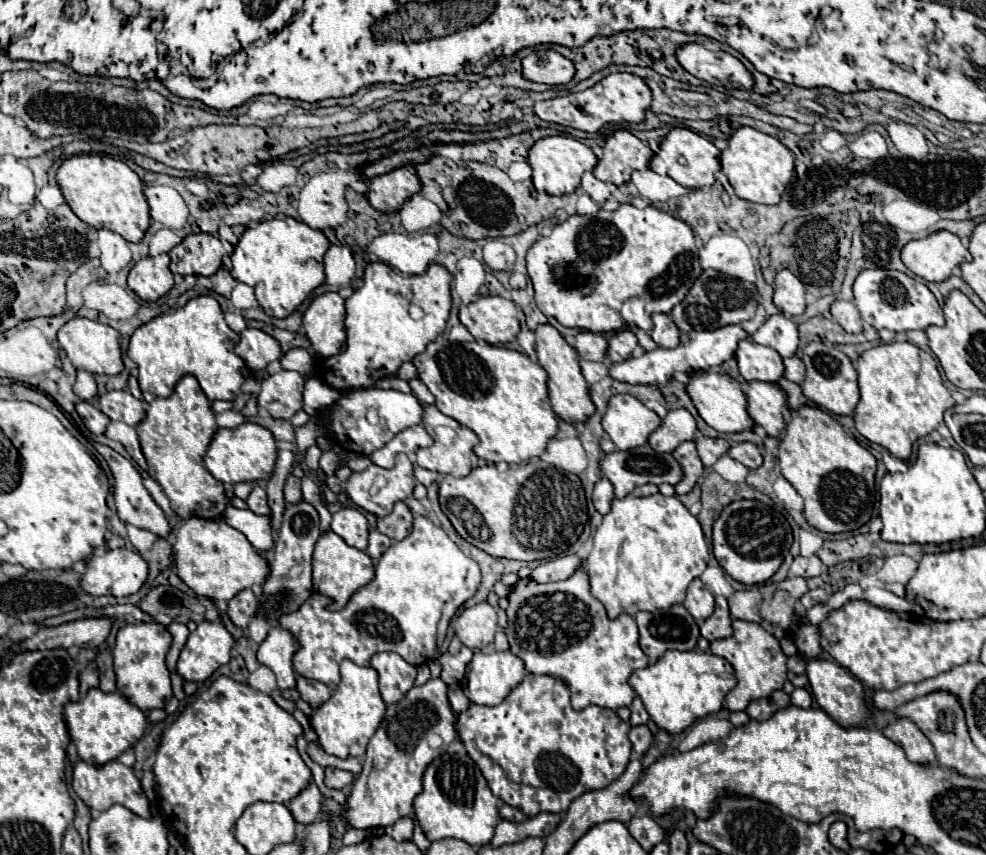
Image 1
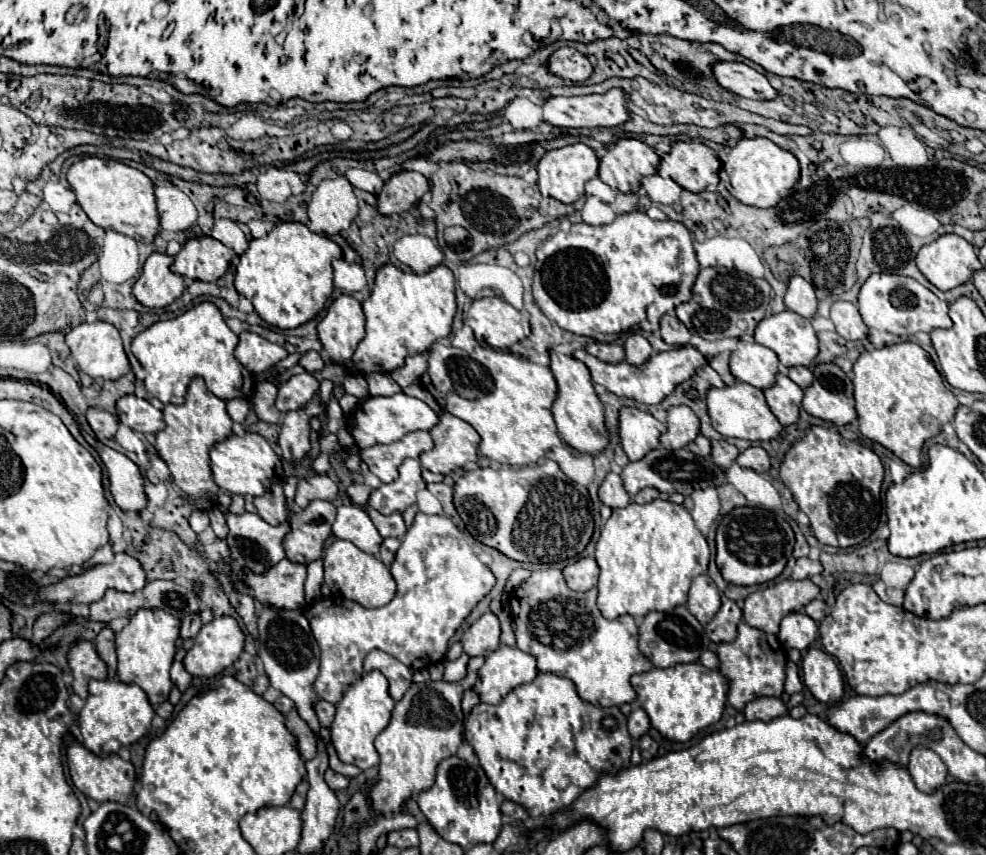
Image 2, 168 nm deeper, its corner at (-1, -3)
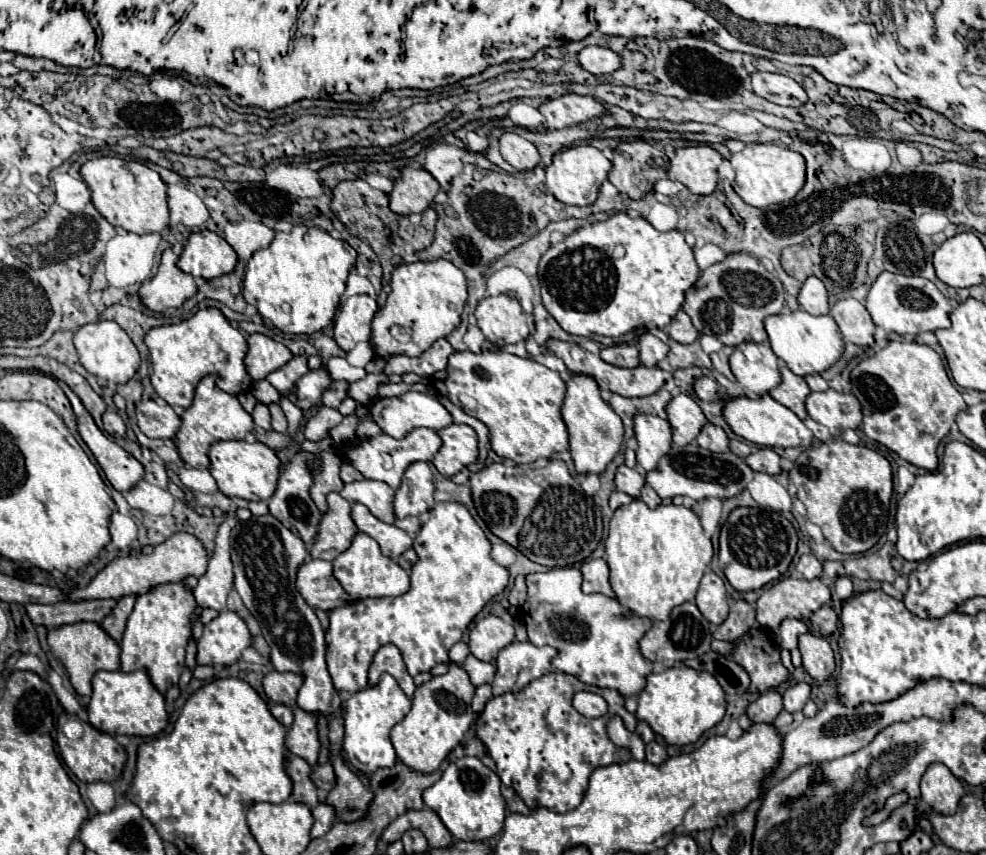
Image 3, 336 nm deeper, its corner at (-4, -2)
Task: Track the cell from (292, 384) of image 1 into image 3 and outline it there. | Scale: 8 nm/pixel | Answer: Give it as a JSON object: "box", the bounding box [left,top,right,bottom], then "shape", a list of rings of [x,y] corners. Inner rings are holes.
{"box":[295,368,331,410],"shape":[[[323,368],[309,370],[297,382],[297,402],[295,402],[297,408],[301,408],[301,410],[313,408],[329,384],[331,384],[331,380],[327,378],[327,372]]]}

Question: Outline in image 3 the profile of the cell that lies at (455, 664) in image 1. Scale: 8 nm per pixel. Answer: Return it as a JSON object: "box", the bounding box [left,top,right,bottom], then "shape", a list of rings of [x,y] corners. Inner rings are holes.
{"box":[463,656,495,686],"shape":[[[467,656],[467,660],[463,662],[463,670],[469,674],[471,684],[473,686],[481,686],[481,684],[491,684],[491,680],[495,676],[495,666],[489,662],[481,662],[475,656]]]}

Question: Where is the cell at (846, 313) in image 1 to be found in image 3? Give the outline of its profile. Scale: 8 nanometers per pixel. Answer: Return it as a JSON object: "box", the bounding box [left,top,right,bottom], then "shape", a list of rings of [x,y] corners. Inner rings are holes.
{"box":[831,298,875,346],"shape":[[[849,298],[849,300],[839,300],[831,308],[831,316],[837,322],[843,340],[859,344],[859,346],[871,346],[873,344],[873,332],[875,324],[867,312],[867,308]]]}

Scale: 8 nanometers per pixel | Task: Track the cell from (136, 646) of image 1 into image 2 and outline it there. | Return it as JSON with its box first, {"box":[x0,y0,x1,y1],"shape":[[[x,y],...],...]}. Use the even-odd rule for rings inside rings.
{"box":[116,609,180,707],"shape":[[[138,609],[130,623],[116,635],[116,651],[118,651],[118,677],[124,683],[140,685],[150,703],[156,707],[168,699],[172,689],[170,681],[170,665],[176,655],[176,639],[180,637],[180,619],[166,613],[164,609]]]}

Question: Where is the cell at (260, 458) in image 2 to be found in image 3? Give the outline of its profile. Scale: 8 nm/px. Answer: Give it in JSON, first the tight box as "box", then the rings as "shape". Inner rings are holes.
{"box":[209,440,281,500],"shape":[[[245,440],[215,442],[209,450],[209,460],[211,460],[209,472],[225,496],[239,496],[245,500],[267,500],[277,488],[281,460],[269,446],[263,446],[263,442],[253,444]]]}

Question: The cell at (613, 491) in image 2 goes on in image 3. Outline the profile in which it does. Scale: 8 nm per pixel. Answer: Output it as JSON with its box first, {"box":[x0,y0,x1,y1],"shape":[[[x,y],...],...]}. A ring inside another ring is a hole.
{"box":[615,466,645,498],"shape":[[[619,466],[617,472],[615,472],[615,486],[619,492],[625,492],[629,494],[631,498],[639,498],[639,492],[643,488],[645,480],[641,476],[641,472],[637,470],[631,470],[627,466]]]}

